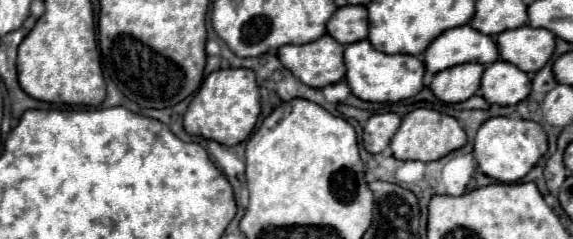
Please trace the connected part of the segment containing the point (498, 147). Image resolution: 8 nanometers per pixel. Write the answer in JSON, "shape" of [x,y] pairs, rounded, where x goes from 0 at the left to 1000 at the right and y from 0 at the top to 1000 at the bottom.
{"shape":[[[860,490],[839,523],[832,548],[832,607],[825,615],[825,657],[831,669],[831,715],[874,757],[899,766],[913,749],[927,699],[941,674],[955,632],[955,565],[948,531],[923,498],[892,498],[892,490]]]}

